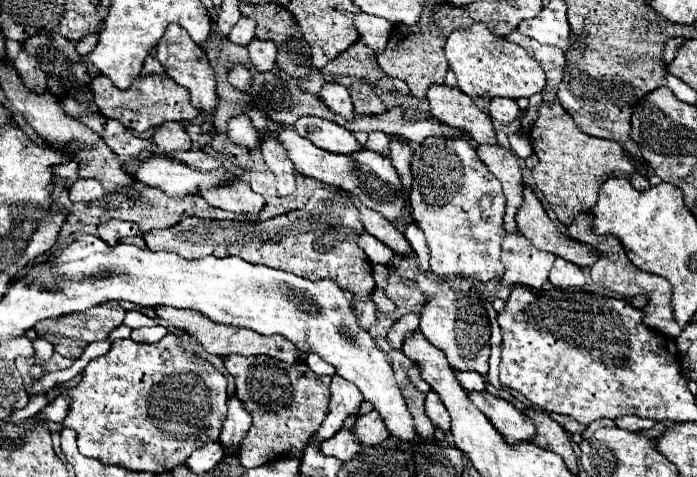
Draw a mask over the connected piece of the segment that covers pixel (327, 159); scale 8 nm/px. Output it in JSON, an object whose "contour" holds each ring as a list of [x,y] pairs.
{"contour":[[[283,128],[277,132],[277,140],[283,144],[283,148],[287,150],[289,160],[293,162],[295,170],[303,176],[309,176],[313,180],[319,180],[323,184],[341,188],[349,194],[353,194],[363,206],[383,214],[387,220],[391,220],[393,224],[397,224],[399,230],[403,230],[403,214],[401,208],[405,206],[403,198],[401,198],[401,182],[397,172],[393,170],[393,164],[389,162],[389,158],[381,156],[381,154],[373,154],[371,150],[359,150],[353,154],[333,154],[333,152],[325,152],[321,148],[317,148],[313,142],[301,138],[295,130],[291,128]]]}

